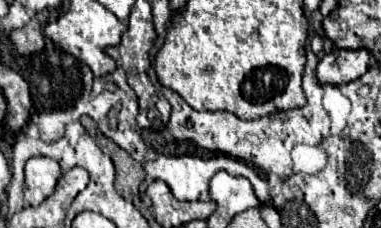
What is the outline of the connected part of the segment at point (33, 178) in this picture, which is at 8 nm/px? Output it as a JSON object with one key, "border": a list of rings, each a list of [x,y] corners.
{"border":[[[30,158],[26,162],[26,186],[24,186],[24,200],[30,206],[42,204],[52,192],[62,176],[60,166],[52,158]]]}

